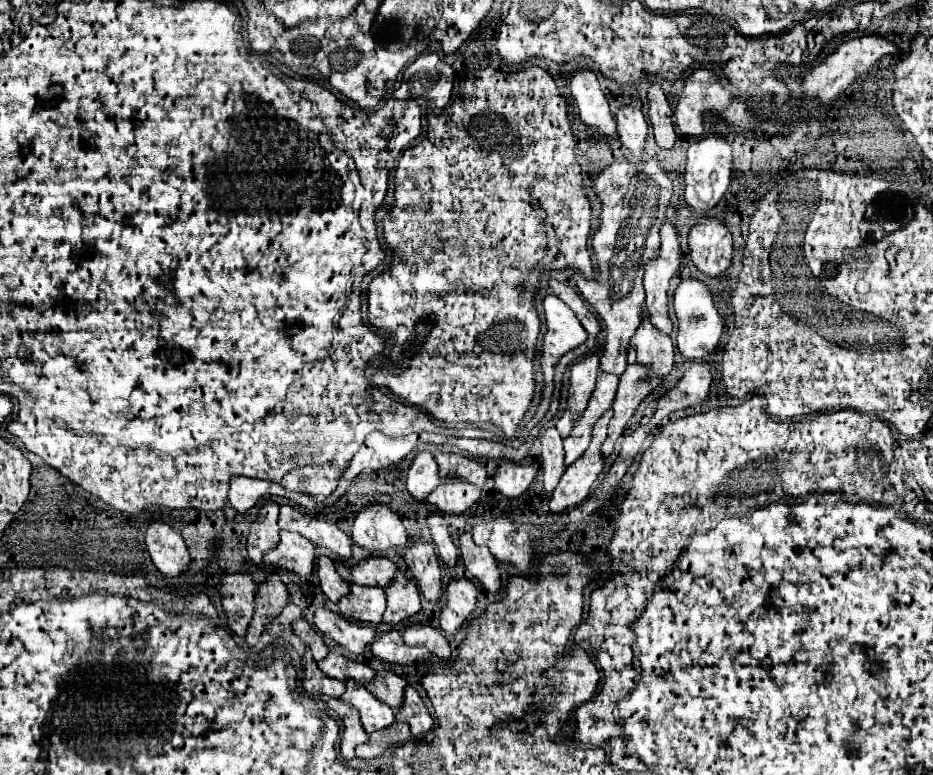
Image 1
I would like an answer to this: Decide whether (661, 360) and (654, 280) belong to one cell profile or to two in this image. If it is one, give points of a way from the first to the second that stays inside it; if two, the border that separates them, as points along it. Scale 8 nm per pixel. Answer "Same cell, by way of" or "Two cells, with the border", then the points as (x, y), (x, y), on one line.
Two cells, with the border (644, 307), (647, 307), (647, 310), (649, 311), (651, 322), (659, 330), (662, 330), (665, 334), (673, 336)

